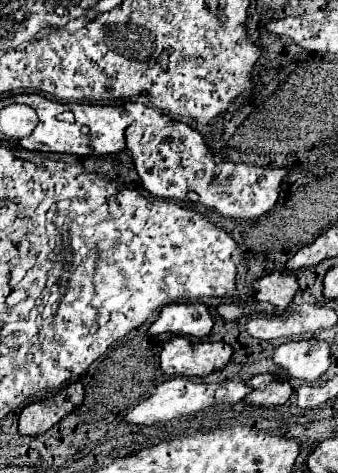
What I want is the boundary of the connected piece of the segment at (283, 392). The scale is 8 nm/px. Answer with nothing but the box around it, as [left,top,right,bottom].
[245,375,293,407]

